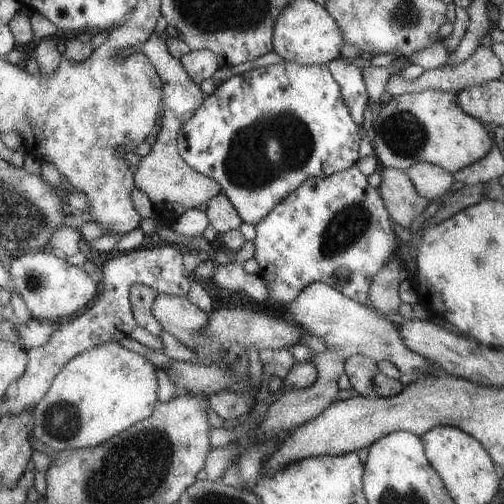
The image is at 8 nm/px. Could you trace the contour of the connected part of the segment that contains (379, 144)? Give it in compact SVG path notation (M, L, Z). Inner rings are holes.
M421 90L391 96L373 115L374 157L385 167L406 171L415 162L431 163L453 174L464 166L483 158L491 148L487 128L465 114L456 101L456 94L441 90Z

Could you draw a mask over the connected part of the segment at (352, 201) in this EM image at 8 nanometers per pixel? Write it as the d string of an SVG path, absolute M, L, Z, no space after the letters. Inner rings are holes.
M351 165L325 178L307 178L265 218L254 224L256 233L252 243L255 252L252 258L259 266L256 274L269 290L266 298L269 313L280 312L287 302L293 302L301 290L313 282L322 282L353 302L368 304L367 288L373 274L397 252L399 242L391 222L378 190L369 186L357 166Z

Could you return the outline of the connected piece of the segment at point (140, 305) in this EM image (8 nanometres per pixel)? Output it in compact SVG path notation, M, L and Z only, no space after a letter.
M133 283L129 288L131 312L135 325L147 330L151 336L159 336L162 330L159 322L151 314L151 304L157 296L159 293L145 284Z

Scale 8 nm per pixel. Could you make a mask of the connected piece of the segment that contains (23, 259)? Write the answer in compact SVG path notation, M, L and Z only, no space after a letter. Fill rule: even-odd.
M49 249L20 252L17 258L11 260L6 271L11 280L8 288L19 294L34 321L63 321L65 316L81 310L89 300L95 299L99 289L97 276L89 276L83 267L67 263L49 252Z

